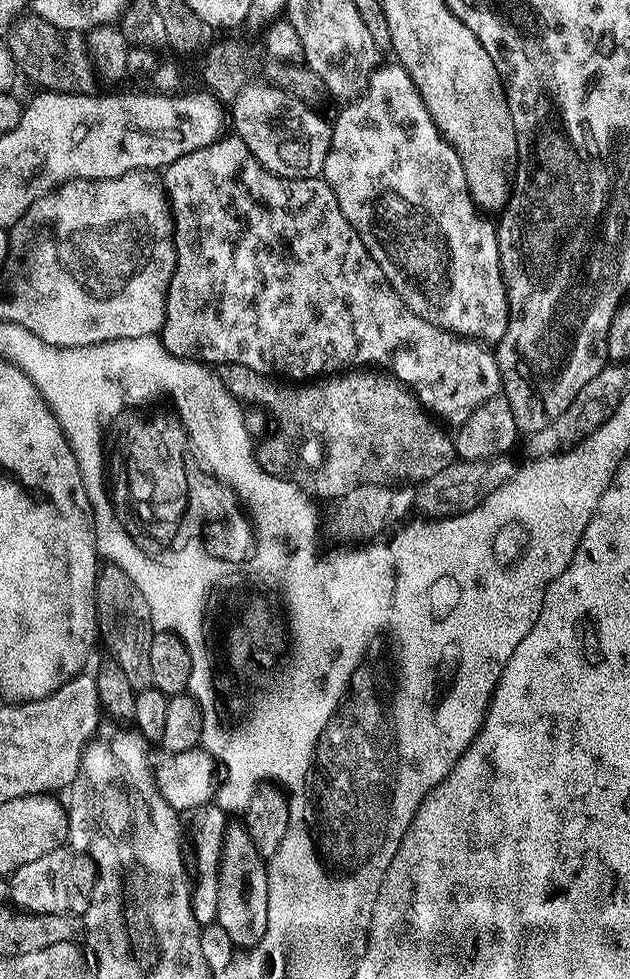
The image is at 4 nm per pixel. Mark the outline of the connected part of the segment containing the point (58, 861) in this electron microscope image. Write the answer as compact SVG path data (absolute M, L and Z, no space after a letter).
M61 846L18 866L6 880L8 900L19 911L34 914L62 914L73 918L83 917L96 885L96 863L83 851Z

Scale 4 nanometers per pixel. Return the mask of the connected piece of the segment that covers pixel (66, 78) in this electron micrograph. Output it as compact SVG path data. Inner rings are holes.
M24 14L7 29L6 39L8 49L16 60L17 69L23 75L25 72L37 84L37 89L49 92L79 92L81 94L92 94L97 91L97 65L88 49L85 33L62 30L42 18Z

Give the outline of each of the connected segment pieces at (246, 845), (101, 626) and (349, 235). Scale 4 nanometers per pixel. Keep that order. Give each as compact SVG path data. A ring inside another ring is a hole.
M229 827L220 863L216 923L220 924L227 934L230 934L230 942L237 949L247 950L256 947L258 942L262 942L266 934L267 921L268 865L258 854L247 828Z
M109 562L101 563L96 573L96 631L102 648L104 644L107 655L122 668L133 688L140 691L149 687L152 683L150 642L153 634L150 605L126 571Z
M224 134L220 139L210 142L210 146L202 146L202 150L194 150L169 164L163 169L162 179L164 192L168 195L168 206L172 209L172 241L176 247L176 265L166 294L164 325L161 326L158 335L166 350L170 350L170 354L183 360L197 360L199 364L209 366L222 364L250 366L250 370L258 370L258 374L283 378L288 382L308 382L325 374L339 374L345 370L359 369L361 366L375 366L395 376L405 388L416 393L417 400L433 417L439 418L445 425L452 424L451 426L465 424L470 414L478 410L478 406L482 406L490 398L501 395L502 385L495 351L487 343L475 338L465 338L446 332L405 307L403 297L392 288L382 266L374 262L362 238L358 238L350 222L346 222L346 214L342 214L338 198L334 198L334 190L323 178L311 176L291 180L285 176L276 176L256 161L254 154L248 149L246 142L242 142L240 136Z

